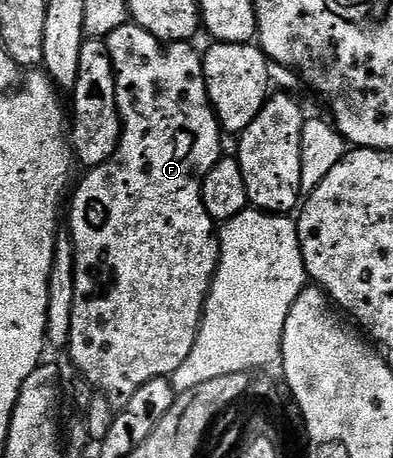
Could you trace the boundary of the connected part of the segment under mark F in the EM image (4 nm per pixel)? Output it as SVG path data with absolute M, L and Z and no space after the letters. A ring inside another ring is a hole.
M127 24L116 28L104 39L110 59L114 65L116 80L116 100L118 115L122 117L122 139L116 152L104 164L87 169L86 179L78 186L74 199L69 199L70 227L68 233L74 241L74 279L76 280L76 300L72 304L72 332L68 353L74 366L91 382L97 393L103 394L110 405L121 408L140 388L140 384L148 384L148 380L170 378L188 360L188 352L192 352L192 344L196 344L198 329L202 323L202 310L206 306L206 298L210 294L210 286L214 283L214 274L218 270L219 235L216 233L216 222L205 210L202 199L202 182L209 170L223 157L222 138L224 131L218 124L218 117L210 107L208 88L204 80L202 67L203 55L193 50L190 42L162 42L149 34L144 28Z

